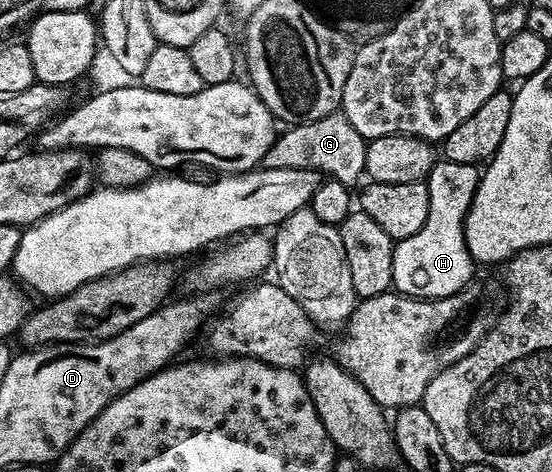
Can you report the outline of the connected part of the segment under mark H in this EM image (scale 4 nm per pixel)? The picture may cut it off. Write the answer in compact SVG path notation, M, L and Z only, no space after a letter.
M440 158L433 164L431 173L425 182L428 185L429 213L423 229L411 237L398 240L394 244L392 255L392 279L394 290L398 294L409 295L417 299L442 299L453 296L474 280L473 271L477 269L470 250L467 249L464 221L473 204L478 189L480 168L476 164L451 161Z

